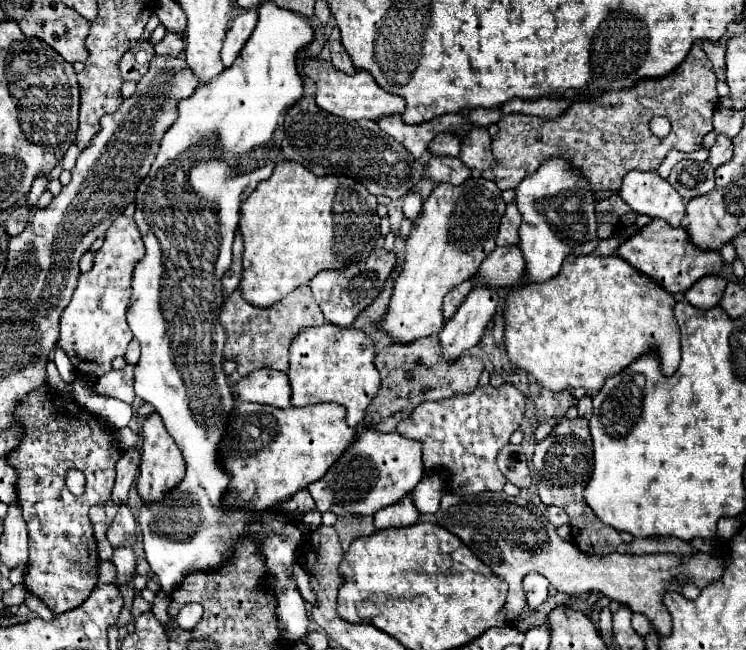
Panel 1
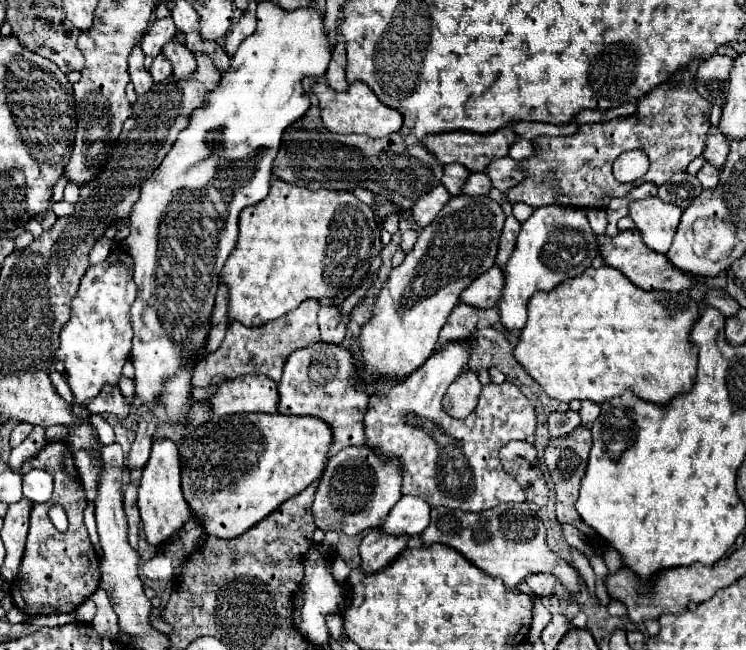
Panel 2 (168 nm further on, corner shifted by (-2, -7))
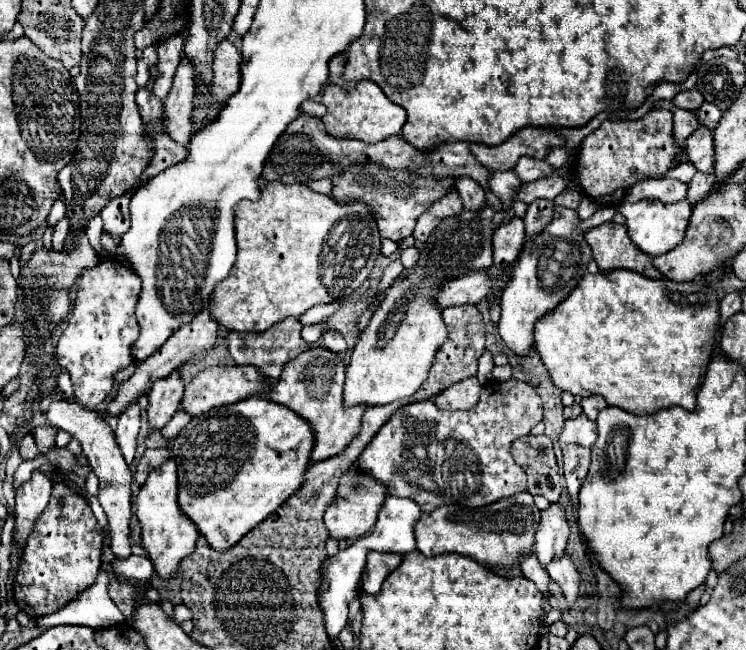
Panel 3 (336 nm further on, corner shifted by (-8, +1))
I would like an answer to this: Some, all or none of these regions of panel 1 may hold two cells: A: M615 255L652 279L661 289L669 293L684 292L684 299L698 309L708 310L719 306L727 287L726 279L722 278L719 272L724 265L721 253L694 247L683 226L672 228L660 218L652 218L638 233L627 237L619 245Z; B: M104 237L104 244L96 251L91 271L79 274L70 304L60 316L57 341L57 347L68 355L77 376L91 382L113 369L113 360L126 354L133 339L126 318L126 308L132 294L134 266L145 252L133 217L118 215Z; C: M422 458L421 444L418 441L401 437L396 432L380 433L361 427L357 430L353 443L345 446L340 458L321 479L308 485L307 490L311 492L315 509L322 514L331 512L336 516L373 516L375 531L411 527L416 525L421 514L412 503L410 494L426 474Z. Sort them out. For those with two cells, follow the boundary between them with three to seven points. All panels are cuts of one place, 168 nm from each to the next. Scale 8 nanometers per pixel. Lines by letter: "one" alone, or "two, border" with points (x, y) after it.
A: two, border (719, 274), (714, 273), (701, 276), (685, 292)
B: one
C: two, border (409, 494), (407, 493), (397, 503), (381, 508), (373, 516)

